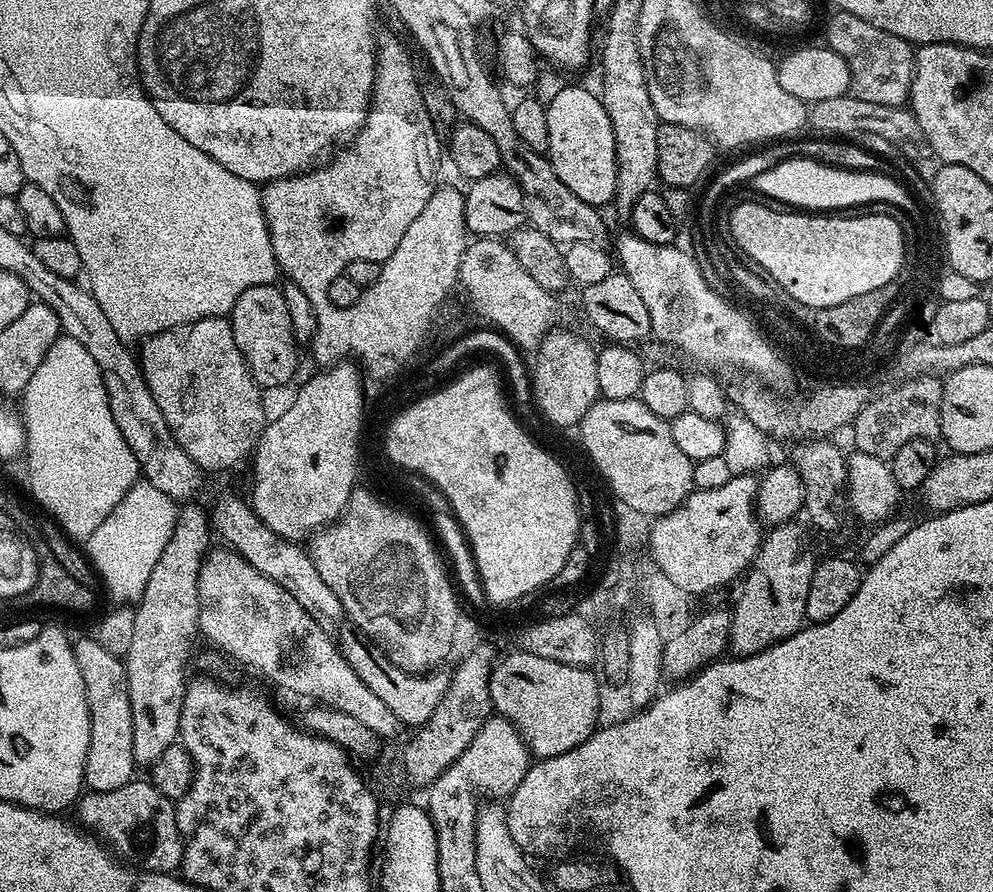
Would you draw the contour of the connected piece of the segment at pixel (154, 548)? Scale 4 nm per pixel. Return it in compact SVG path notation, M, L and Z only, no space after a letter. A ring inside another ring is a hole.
M145 478L136 481L114 506L114 510L98 526L98 530L86 537L88 556L104 583L104 588L116 602L136 602L146 590L146 582L150 582L150 574L154 566L158 566L158 558L162 558L162 550L166 550L166 542L170 542L170 534L174 534L178 504Z

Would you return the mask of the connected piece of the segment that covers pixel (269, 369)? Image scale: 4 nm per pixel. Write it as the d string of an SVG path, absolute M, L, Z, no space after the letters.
M275 283L250 286L242 298L232 307L230 325L234 346L238 348L252 380L261 389L276 388L284 384L296 372L296 347L298 341L292 333L290 314L286 310L286 298Z

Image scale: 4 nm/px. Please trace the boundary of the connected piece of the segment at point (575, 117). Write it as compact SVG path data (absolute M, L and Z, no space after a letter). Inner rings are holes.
M577 86L577 88L560 88L553 94L552 101L547 101L546 107L548 109L548 113L546 114L546 130L548 131L548 150L546 155L548 161L552 164L554 174L558 174L560 181L562 181L574 195L582 198L582 202L593 206L601 206L600 204L611 205L616 194L616 147L614 146L614 130L610 126L610 118L606 118L606 110L602 106L599 95L590 93L585 90L583 86Z

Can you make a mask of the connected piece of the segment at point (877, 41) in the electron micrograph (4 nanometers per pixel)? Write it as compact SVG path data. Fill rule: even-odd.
M833 11L828 25L824 28L823 43L834 50L846 62L850 70L850 92L860 100L875 104L877 109L902 108L909 103L912 94L912 79L916 69L916 48L908 41L890 34L886 30L878 30L878 26L870 26L870 22L862 22L849 12Z

